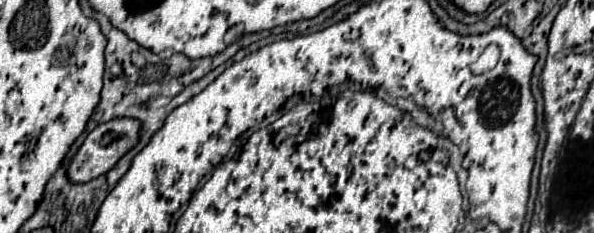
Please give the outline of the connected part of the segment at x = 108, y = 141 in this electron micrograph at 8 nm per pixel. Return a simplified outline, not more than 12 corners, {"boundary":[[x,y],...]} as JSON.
{"boundary":[[137,119],[97,125],[67,167],[87,183],[139,141]]}

